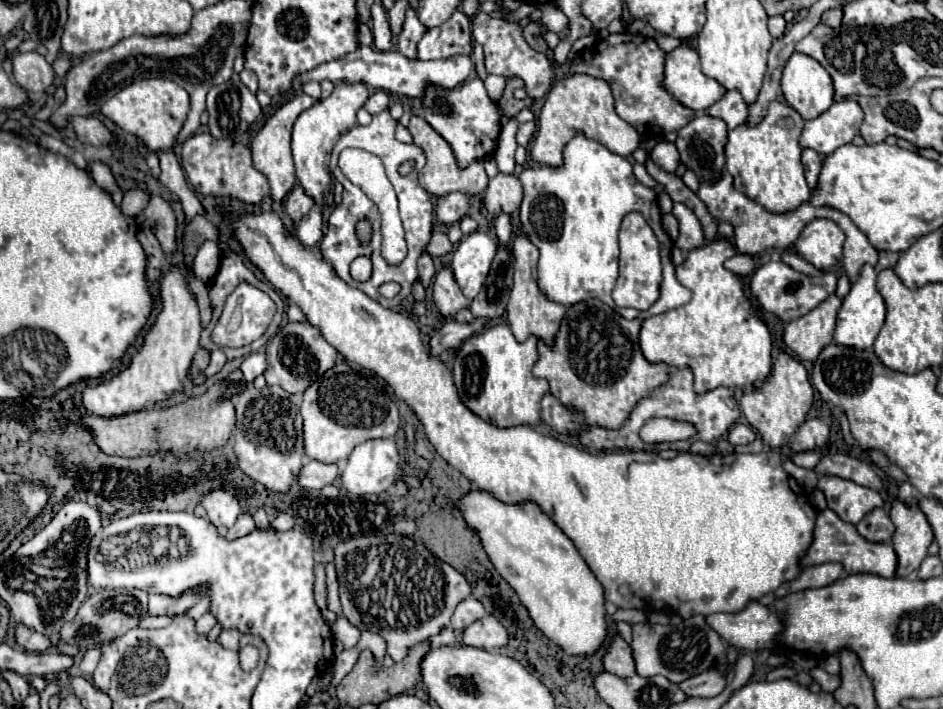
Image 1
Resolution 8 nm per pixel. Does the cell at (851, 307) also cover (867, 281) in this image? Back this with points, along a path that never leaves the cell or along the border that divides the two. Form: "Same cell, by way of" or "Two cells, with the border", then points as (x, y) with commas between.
Same cell, by way of (856, 294)

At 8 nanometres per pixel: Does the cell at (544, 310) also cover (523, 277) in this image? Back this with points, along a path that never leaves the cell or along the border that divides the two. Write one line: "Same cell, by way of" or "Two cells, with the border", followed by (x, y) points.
Same cell, by way of (535, 293)

